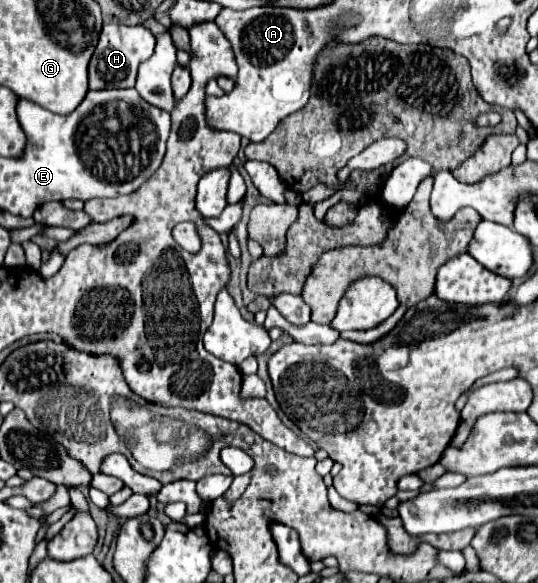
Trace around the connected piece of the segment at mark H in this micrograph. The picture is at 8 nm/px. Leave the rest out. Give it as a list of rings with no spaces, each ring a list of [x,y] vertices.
[[[104,25],[100,33],[100,41],[92,55],[88,75],[90,75],[90,89],[120,89],[120,87],[134,87],[138,65],[152,57],[156,47],[156,35],[150,29],[138,25]]]

